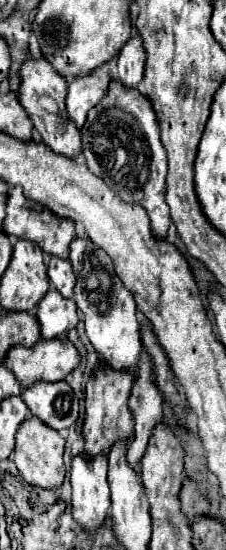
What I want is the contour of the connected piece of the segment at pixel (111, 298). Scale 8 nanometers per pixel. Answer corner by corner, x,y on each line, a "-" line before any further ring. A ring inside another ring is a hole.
75,237
71,243
69,261
77,277
73,301
83,313
85,331
97,353
113,367
137,373
139,353
141,353
141,327
137,319
137,305
121,279
113,271
113,261
101,247
97,247
87,237

